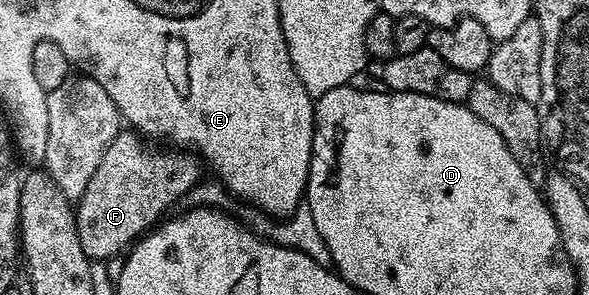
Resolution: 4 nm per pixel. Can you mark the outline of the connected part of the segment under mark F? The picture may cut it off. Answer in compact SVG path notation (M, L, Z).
M119 131L116 139L108 143L104 151L104 159L100 159L100 167L96 167L96 175L88 179L88 187L84 187L84 195L77 202L76 216L80 247L84 247L84 255L91 262L109 262L118 252L129 250L139 237L151 227L157 226L164 215L169 214L174 204L181 202L190 188L203 180L204 165L193 152L153 149L149 140L143 139L134 131Z

